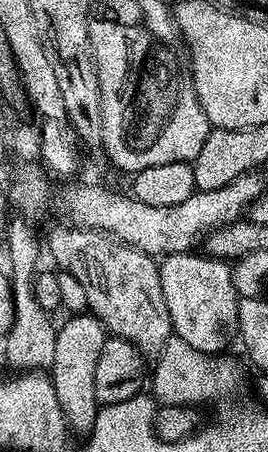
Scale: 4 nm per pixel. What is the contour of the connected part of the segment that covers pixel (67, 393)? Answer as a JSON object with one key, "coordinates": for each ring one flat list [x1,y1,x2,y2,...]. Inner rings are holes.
{"coordinates":[[92,314,72,316,67,323,58,328,55,354,51,368,51,378,55,397,59,397,59,409,70,432,92,432,99,404,95,397,95,364,99,361,107,333]]}

